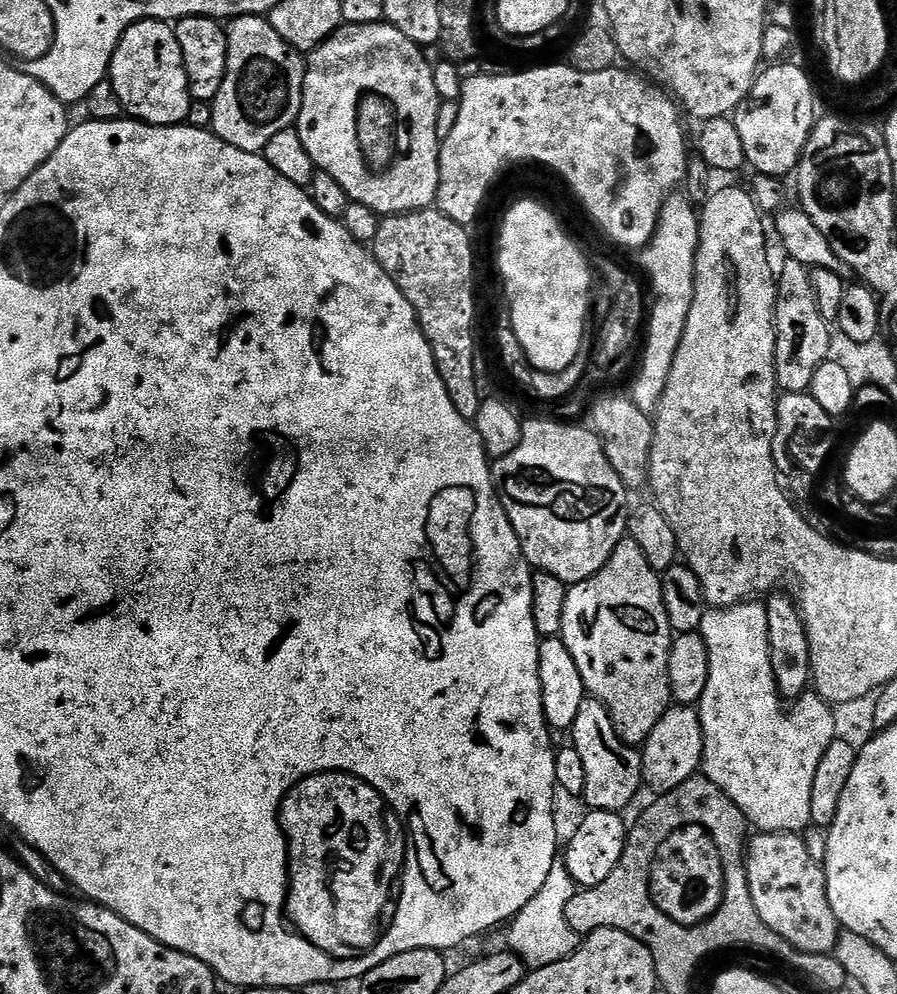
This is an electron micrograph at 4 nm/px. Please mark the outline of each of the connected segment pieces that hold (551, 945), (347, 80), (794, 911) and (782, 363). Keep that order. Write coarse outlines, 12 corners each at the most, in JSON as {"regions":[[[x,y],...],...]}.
{"regions":[[[563,859],[507,925],[507,951],[529,969],[570,958],[578,890]],[[386,22],[307,57],[296,133],[377,216],[436,204],[433,65]],[[794,832],[747,841],[750,898],[778,938],[835,953],[824,865]],[[810,269],[776,277],[776,387],[807,392],[833,355]]]}

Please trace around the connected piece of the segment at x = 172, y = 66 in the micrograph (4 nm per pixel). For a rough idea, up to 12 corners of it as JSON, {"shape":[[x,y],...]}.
{"shape":[[128,27],[107,79],[125,113],[185,123],[193,99],[176,29]]}

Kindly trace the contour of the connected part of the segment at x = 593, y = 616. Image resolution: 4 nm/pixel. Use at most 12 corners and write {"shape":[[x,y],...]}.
{"shape":[[638,542],[569,587],[559,637],[618,738],[673,703],[674,633]]}

